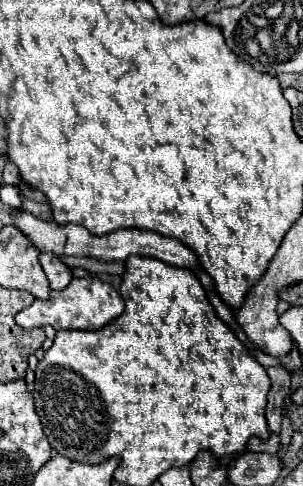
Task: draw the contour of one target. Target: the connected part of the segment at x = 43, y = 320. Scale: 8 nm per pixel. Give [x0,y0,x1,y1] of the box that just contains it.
[16,277,124,329]

